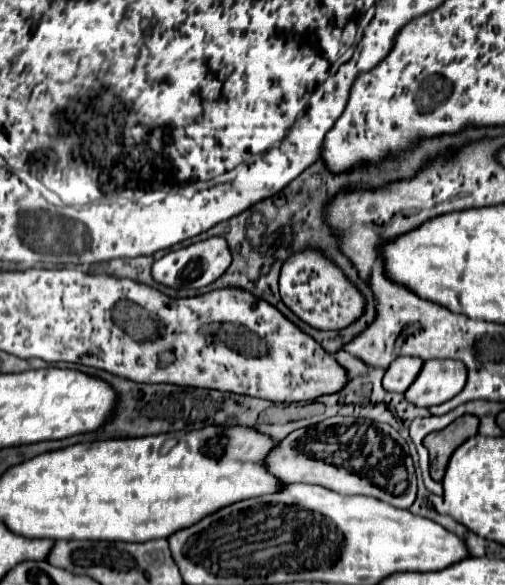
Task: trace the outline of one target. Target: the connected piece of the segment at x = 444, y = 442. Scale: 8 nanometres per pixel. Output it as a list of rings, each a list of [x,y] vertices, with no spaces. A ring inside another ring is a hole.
[[[463,415],[461,419],[453,421],[449,427],[437,433],[429,433],[425,437],[425,447],[431,457],[431,477],[435,481],[443,481],[445,469],[453,451],[461,443],[477,435],[477,431],[479,431],[479,419],[475,415]]]

